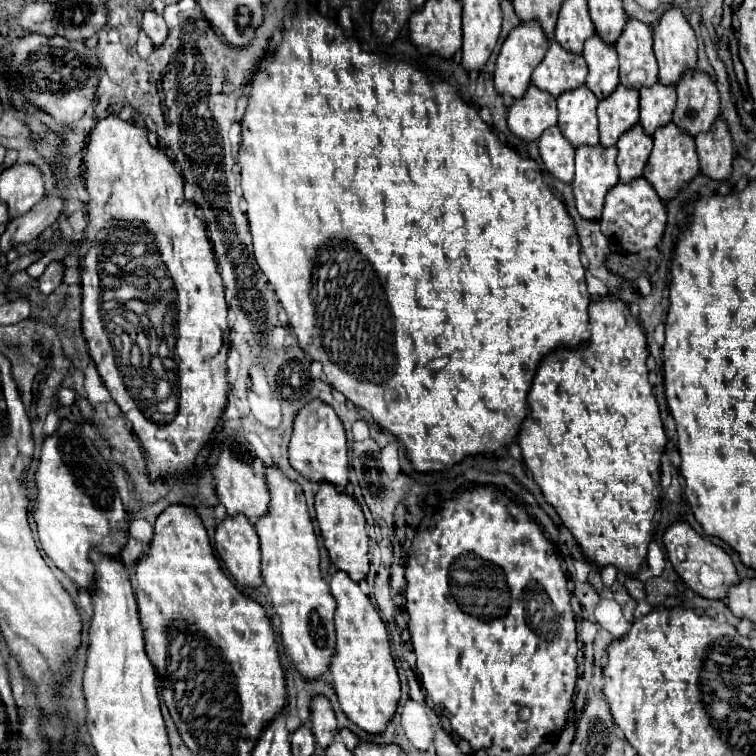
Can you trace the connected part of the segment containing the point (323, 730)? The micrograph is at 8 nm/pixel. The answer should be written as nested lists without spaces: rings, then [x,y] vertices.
[[[316,697],[312,703],[312,733],[318,745],[318,753],[324,755],[324,749],[332,745],[336,737],[336,717],[330,707],[330,701],[324,697]]]

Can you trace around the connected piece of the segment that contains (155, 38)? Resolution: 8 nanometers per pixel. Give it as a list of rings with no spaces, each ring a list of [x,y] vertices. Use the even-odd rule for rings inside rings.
[[[154,9],[144,11],[144,19],[142,19],[142,31],[150,37],[150,41],[154,43],[154,47],[164,45],[164,41],[168,39],[168,25],[164,21],[164,17],[160,13],[156,13]]]

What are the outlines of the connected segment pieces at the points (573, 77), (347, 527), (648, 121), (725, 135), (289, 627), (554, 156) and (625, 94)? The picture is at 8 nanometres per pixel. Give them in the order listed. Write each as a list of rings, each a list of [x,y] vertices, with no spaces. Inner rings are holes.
[[[552,41],[542,63],[532,73],[532,83],[538,89],[550,93],[552,97],[558,97],[566,91],[584,85],[586,75],[588,69],[584,57],[572,55],[566,49],[562,49],[556,41]]]
[[[320,483],[320,489],[316,493],[316,519],[322,531],[322,539],[328,551],[328,557],[332,565],[338,571],[348,573],[348,577],[356,583],[366,579],[368,567],[370,567],[370,555],[368,555],[368,533],[366,533],[366,519],[356,503],[354,497],[346,493],[338,493],[334,485]]]
[[[656,83],[654,87],[640,89],[640,125],[646,135],[654,135],[656,129],[672,121],[676,107],[676,89]]]
[[[718,119],[708,133],[700,133],[696,137],[696,151],[700,157],[702,175],[714,181],[730,179],[734,161],[734,143],[728,125],[722,119]]]
[[[266,467],[266,477],[270,489],[270,509],[268,515],[260,517],[260,521],[256,523],[256,533],[260,537],[260,549],[262,549],[262,579],[268,587],[272,609],[280,619],[280,637],[290,663],[304,679],[322,679],[330,671],[332,653],[336,653],[336,643],[332,643],[336,601],[328,589],[328,583],[320,575],[320,567],[318,567],[320,555],[318,555],[314,525],[308,515],[306,499],[302,495],[300,485],[290,481],[280,469],[272,469],[272,467]]]
[[[546,129],[538,139],[538,147],[546,171],[564,183],[570,183],[574,179],[574,147],[566,141],[560,129]]]
[[[618,87],[610,97],[598,103],[600,145],[612,147],[624,131],[638,123],[638,91]]]

